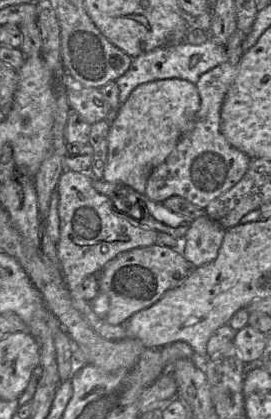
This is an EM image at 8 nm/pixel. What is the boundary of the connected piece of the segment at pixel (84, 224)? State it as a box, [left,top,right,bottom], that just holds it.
[56,169,159,340]

